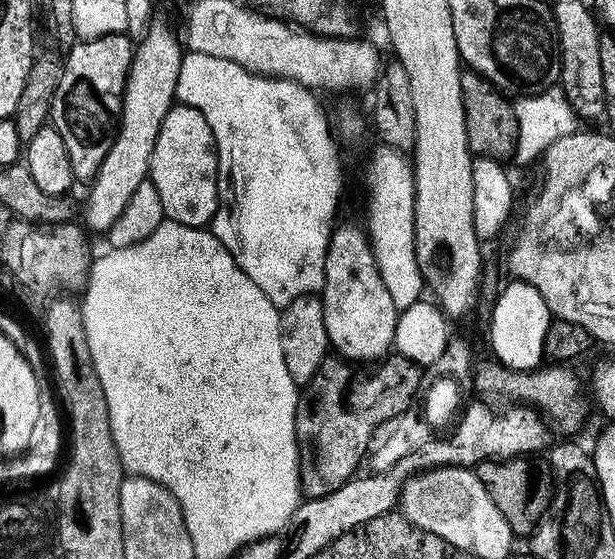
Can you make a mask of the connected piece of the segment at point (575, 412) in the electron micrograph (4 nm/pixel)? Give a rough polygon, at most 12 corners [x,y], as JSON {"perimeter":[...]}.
{"perimeter":[[500,362],[474,372],[482,395],[539,410],[579,430],[584,416],[575,367],[534,372]]}

